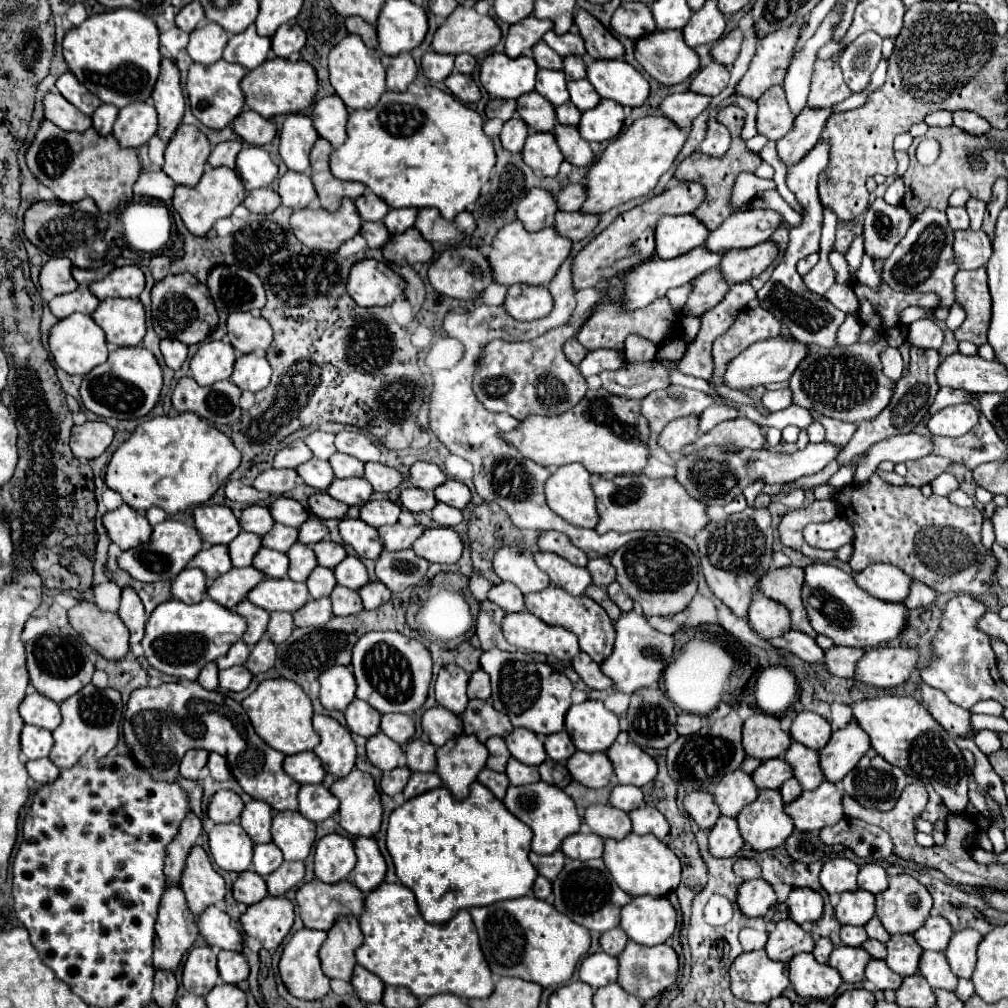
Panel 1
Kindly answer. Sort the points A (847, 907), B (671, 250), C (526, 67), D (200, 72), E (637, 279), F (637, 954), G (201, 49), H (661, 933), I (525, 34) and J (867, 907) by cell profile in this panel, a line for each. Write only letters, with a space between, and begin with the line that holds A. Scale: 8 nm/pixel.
A J
B
C
D
E
F
G
H
I

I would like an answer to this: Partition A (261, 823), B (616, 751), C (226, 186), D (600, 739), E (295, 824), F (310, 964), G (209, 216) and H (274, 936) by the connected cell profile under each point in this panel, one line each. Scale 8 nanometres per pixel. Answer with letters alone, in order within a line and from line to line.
A
B
C G
D
E
F
H

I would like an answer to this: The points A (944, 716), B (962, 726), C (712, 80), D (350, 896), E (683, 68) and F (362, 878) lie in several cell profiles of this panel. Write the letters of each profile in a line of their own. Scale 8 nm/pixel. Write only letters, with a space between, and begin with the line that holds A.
A B
C
D
E
F

